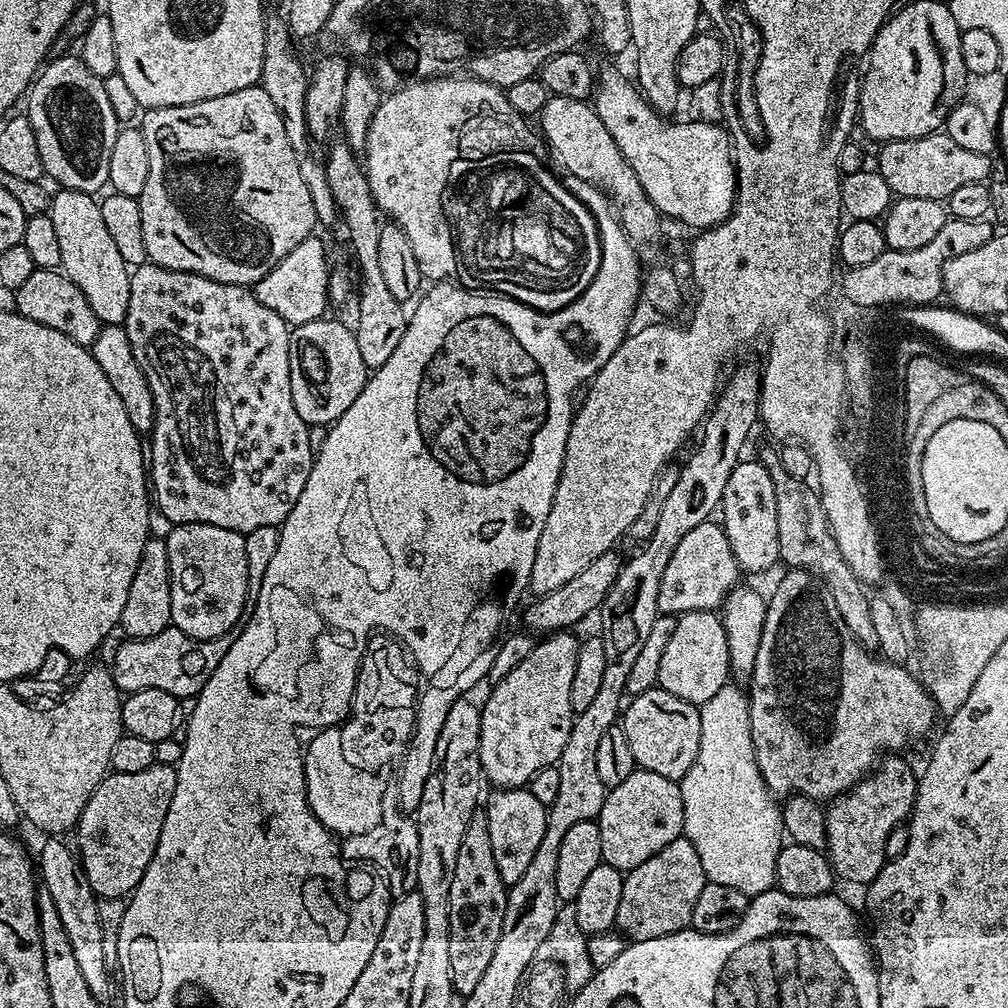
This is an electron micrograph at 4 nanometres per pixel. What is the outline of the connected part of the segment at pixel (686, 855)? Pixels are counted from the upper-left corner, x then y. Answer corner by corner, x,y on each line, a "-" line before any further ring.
681,834
670,846
658,850
654,858
646,858
642,866
625,875
616,928
632,942
685,931
691,925
694,902
698,902
705,882
702,858
698,858
698,850
688,837

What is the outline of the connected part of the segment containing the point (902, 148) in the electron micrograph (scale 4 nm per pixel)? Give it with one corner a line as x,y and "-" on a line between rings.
943,131
931,132
922,138
909,140
889,140
881,143
880,165
878,171
886,180
886,185
897,197
930,198
941,202
947,201
954,190
969,182
985,183
989,179
994,163
992,156
973,154
971,150
962,150
954,138

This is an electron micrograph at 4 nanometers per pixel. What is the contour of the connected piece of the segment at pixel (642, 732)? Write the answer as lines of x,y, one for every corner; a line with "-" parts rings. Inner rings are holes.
659,686
627,701
622,712
622,727
626,742
630,742
630,754
634,754
637,769
662,774
662,778
679,782
686,770
694,766
694,758
698,758
699,707
682,698
674,698
674,694
662,690

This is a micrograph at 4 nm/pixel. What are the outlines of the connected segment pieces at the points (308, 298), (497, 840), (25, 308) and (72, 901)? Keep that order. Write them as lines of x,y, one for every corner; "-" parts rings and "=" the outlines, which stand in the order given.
313,234
298,242
298,246
294,246
294,250
290,250
290,254
286,254
286,258
282,258
282,262
278,262
278,266
274,266
274,270
270,270
270,274
266,274
266,278
254,286
258,302
274,310
274,314
278,314
278,318
290,326
319,320
327,313
324,311
330,308
328,252
318,236
=
527,787
502,788
493,793
486,805
490,822
490,846
494,846
498,874
502,874
505,885
510,886
518,882
518,878
522,878
522,873
530,867
530,861
542,842
542,834
546,834
548,810
=
37,268
26,282
22,282
22,286
15,288
14,296
15,311
21,316
30,318
30,322
42,322
42,326
50,326
50,330
58,330
58,334
66,334
66,338
70,338
70,342
78,342
78,346
91,349
94,338
98,338
102,327
98,314
94,314
90,302
86,302
86,294
82,294
82,290
78,290
63,271
=
48,838
40,852
40,864
38,860
38,872
44,887
58,909
58,916
62,926
66,929
66,936
73,947
74,959
81,969
82,978
90,989
90,994
101,1004
107,1003
112,990
110,969
104,962
103,953
103,928
99,920
98,898
84,874
75,853
58,841
58,838

